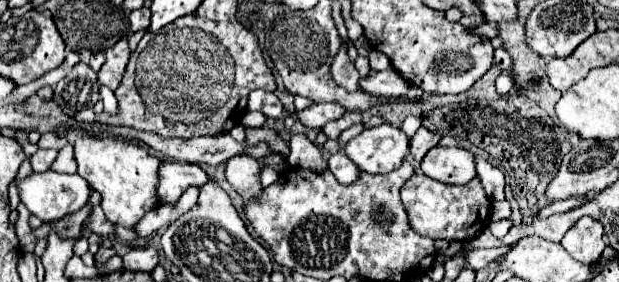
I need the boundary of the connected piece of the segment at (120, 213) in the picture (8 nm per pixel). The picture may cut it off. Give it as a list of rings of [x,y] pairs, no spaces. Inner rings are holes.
[[[85,135],[75,141],[75,161],[79,167],[77,173],[87,179],[91,189],[101,193],[101,207],[111,223],[133,229],[145,217],[145,213],[161,205],[157,195],[161,161],[145,147],[123,139],[95,139]]]

